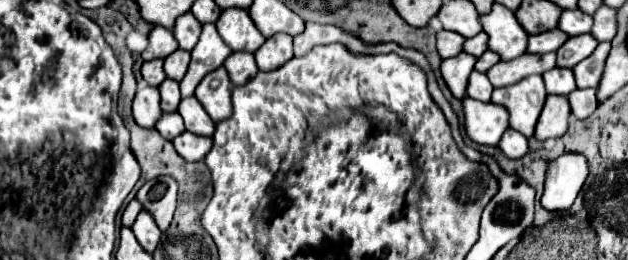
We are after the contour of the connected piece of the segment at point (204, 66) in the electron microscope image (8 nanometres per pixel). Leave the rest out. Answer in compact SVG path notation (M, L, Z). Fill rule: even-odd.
M203 24L201 38L191 52L189 70L181 80L181 96L183 98L193 96L197 84L205 78L205 74L223 66L229 54L231 54L231 48L221 40L215 24Z

